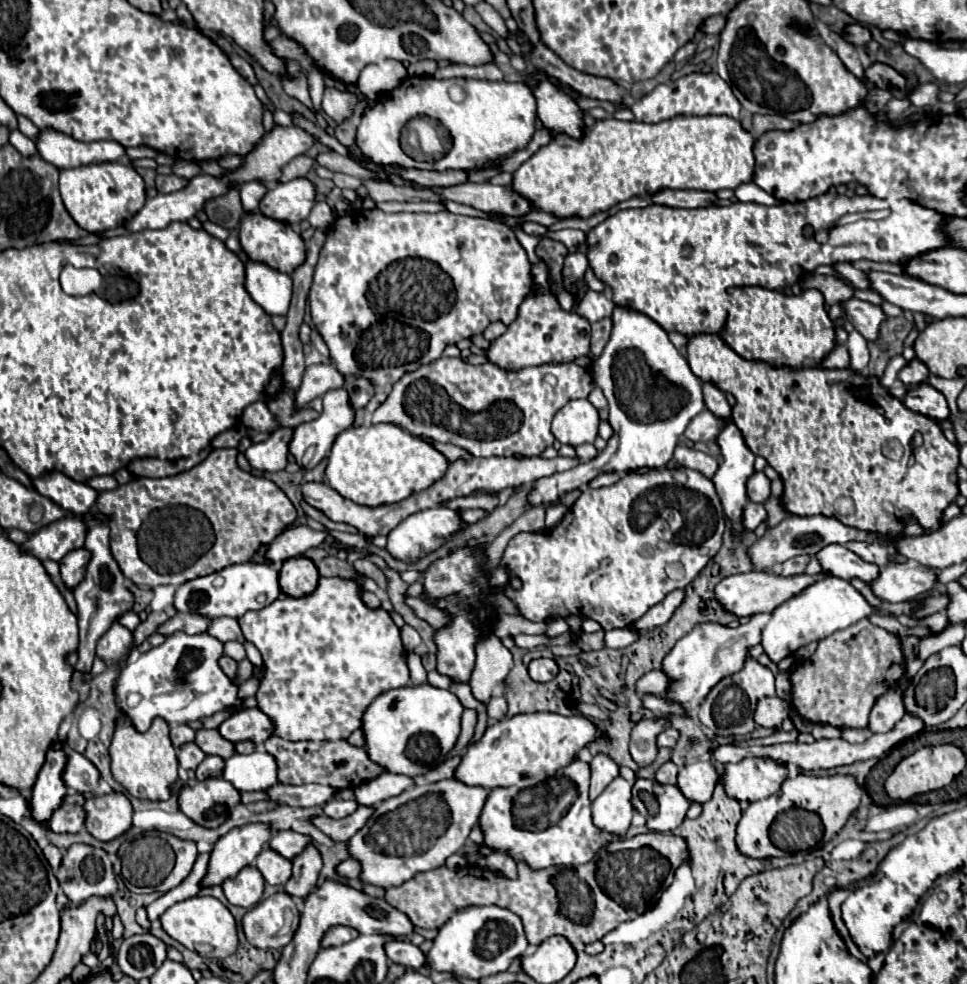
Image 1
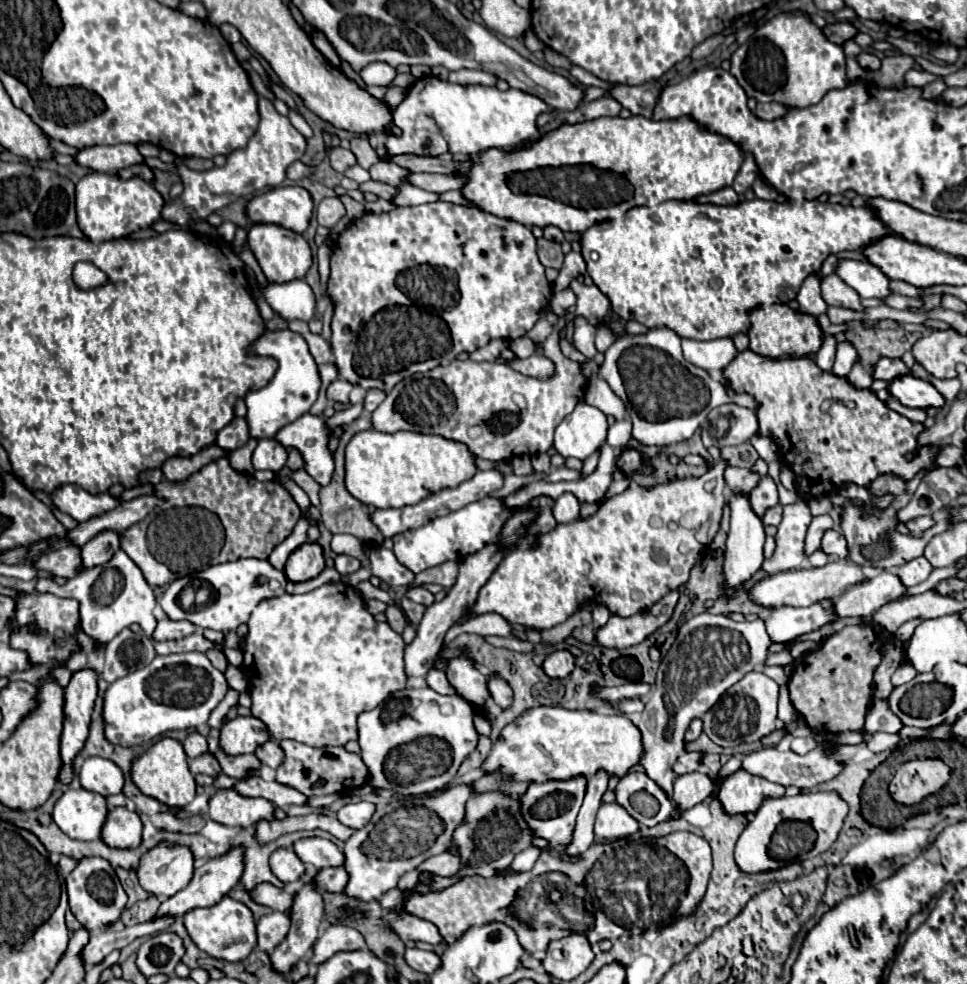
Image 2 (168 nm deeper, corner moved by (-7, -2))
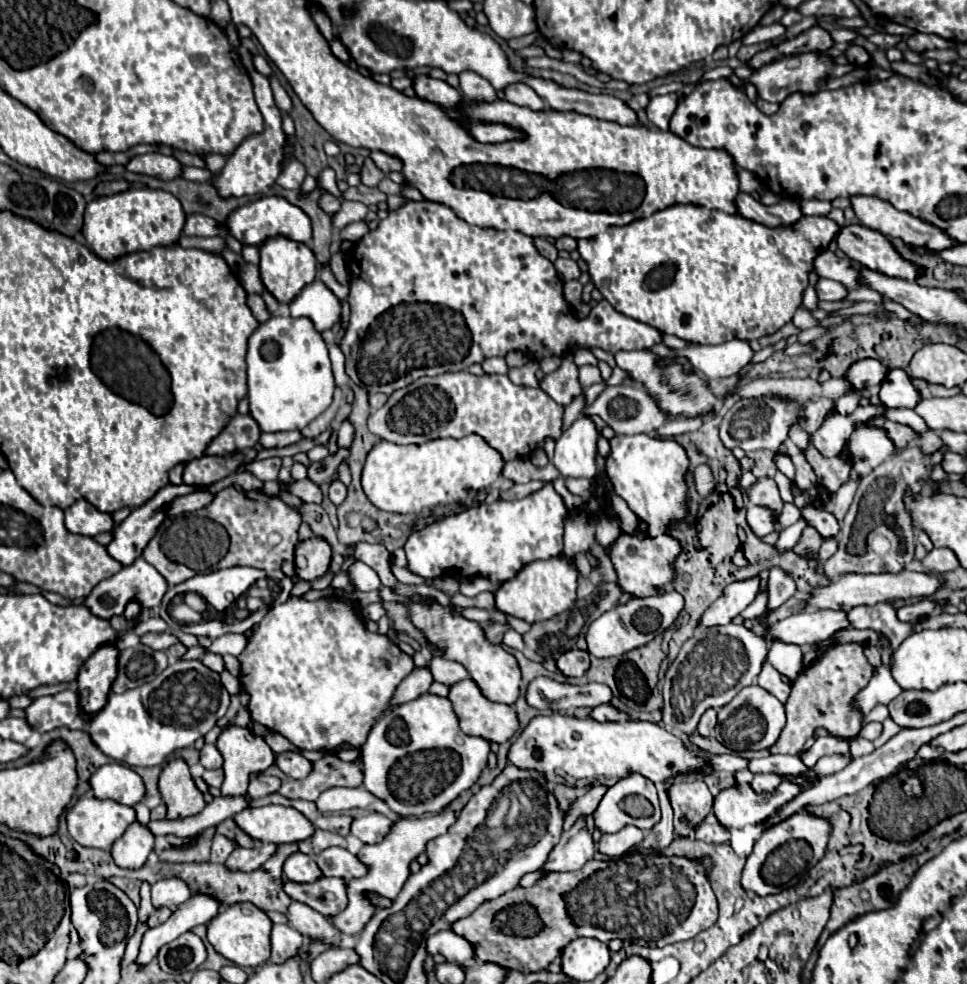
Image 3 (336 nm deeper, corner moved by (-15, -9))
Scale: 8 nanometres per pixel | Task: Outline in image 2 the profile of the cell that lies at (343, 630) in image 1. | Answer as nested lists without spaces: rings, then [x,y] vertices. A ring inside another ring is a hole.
[[[326,583],[310,593],[304,595],[292,595],[292,593],[282,593],[280,597],[272,597],[268,601],[260,601],[260,605],[256,605],[256,609],[250,615],[248,621],[248,635],[246,635],[246,645],[242,649],[244,653],[244,661],[240,665],[244,677],[248,679],[248,693],[252,699],[252,713],[268,727],[270,735],[274,741],[282,741],[282,739],[294,739],[312,747],[328,747],[328,745],[346,745],[350,739],[358,739],[358,727],[356,727],[356,719],[360,713],[376,709],[376,705],[380,705],[390,693],[400,691],[406,687],[406,673],[404,673],[404,639],[394,633],[390,629],[388,623],[378,623],[374,621],[374,617],[366,611],[364,601],[360,597],[360,593],[356,589],[352,589],[352,585],[348,583]]]

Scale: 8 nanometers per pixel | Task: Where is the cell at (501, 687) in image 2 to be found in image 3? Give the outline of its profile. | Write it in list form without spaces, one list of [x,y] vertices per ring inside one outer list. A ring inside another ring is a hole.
[[[418,596],[410,606],[410,614],[412,622],[426,634],[426,638],[444,650],[444,658],[460,662],[470,672],[470,676],[478,682],[480,690],[488,700],[514,706],[520,696],[520,668],[516,664],[516,658],[502,650],[502,646],[488,644],[484,638],[484,630],[478,622],[470,622],[462,616],[456,616],[438,602],[428,608],[418,602]]]

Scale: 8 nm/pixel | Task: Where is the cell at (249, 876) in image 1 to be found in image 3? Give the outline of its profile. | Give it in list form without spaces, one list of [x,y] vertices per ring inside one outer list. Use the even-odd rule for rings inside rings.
[[[292,902],[288,906],[288,922],[290,926],[294,926],[302,936],[308,936],[310,940],[320,940],[320,942],[328,942],[332,946],[340,944],[338,938],[338,930],[314,908],[302,904],[302,902]]]

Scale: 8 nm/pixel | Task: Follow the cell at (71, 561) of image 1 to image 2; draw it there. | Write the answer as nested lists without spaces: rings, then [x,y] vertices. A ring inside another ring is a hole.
[[[100,533],[82,547],[82,563],[86,569],[94,565],[104,565],[112,559],[112,553],[120,549],[120,533]]]

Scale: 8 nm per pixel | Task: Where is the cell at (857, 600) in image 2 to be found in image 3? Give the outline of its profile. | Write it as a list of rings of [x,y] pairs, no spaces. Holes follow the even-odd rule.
[[[804,610],[768,626],[768,632],[782,642],[808,648],[814,642],[826,640],[834,632],[850,626],[852,624],[842,610]]]

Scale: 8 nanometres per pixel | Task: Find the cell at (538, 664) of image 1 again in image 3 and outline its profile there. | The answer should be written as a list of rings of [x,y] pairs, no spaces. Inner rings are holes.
[[[578,648],[574,650],[568,650],[564,652],[558,660],[558,670],[564,674],[564,676],[582,676],[588,668],[590,668],[590,658],[588,658],[588,652],[582,652]]]

